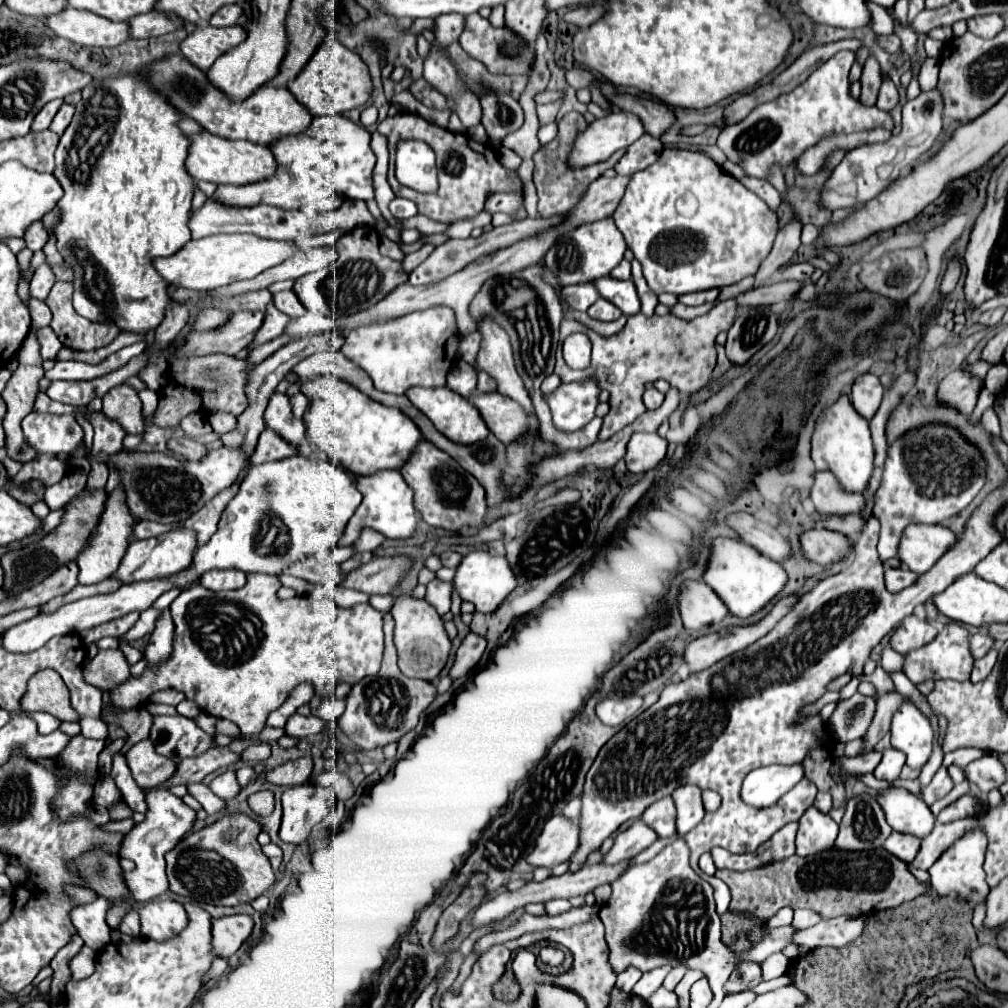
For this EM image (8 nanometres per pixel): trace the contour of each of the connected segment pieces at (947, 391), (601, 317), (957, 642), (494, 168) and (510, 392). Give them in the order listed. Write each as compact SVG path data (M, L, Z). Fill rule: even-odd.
M957 369L941 381L939 399L957 407L963 413L971 413L977 405L981 389L983 389L983 379L975 377L967 369Z
M599 299L597 303L593 303L593 307L589 307L587 315L591 319L597 319L597 321L613 321L613 319L617 319L621 315L621 311L611 301Z
M949 623L945 625L945 629L927 645L913 649L905 655L905 663L903 663L903 673L913 681L913 683L921 683L925 679L955 679L955 681L967 681L971 675L971 667L973 667L973 657L969 655L969 647L967 647L967 639L969 633L963 625L959 623Z
M395 113L387 119L383 119L377 125L377 131L381 135L387 137L389 141L389 185L393 187L397 197L405 197L417 203L419 213L427 215L433 221L439 223L453 223L455 219L463 219L463 217L473 217L477 213L483 211L483 203L487 199L487 195L491 193L507 193L507 191L521 191L523 183L517 177L515 169L503 167L497 159L497 153L483 143L473 141L469 135L461 135L461 133L451 133L447 129L441 129L429 121L425 121L419 115L413 113ZM401 139L421 139L425 143L429 143L437 155L437 169L439 169L439 189L433 193L419 193L415 189L409 189L405 185L401 185L395 179L395 141Z
M481 323L479 329L483 333L483 341L475 367L487 371L497 381L497 393L517 401L525 413L533 415L535 407L531 397L527 395L527 389L515 371L509 335L505 335L505 331L501 331L501 327L495 323Z

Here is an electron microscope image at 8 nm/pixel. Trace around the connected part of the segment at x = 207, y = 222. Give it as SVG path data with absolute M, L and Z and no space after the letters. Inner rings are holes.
M207 199L207 203L197 213L193 213L189 227L191 227L193 239L217 235L217 233L251 233L263 239L289 239L291 241L303 233L309 233L311 221L301 211L285 211L285 209L277 209L269 205L235 209L235 207L225 207L225 205L219 205Z

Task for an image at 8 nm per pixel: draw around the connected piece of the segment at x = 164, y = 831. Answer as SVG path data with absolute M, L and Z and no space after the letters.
M151 789L145 795L145 801L147 801L145 819L127 833L127 839L121 841L121 849L119 849L119 857L131 859L137 865L133 873L125 873L131 895L137 903L151 901L169 889L169 881L165 875L165 853L171 851L183 839L185 833L191 831L197 819L193 809L167 789Z

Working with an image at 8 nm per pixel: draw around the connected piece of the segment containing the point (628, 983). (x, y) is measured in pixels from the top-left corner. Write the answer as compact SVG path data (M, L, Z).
M633 967L625 969L621 975L617 975L617 989L625 991L625 993L631 993L633 985L641 979L641 975L643 975L643 973L637 971L637 969L633 969Z

